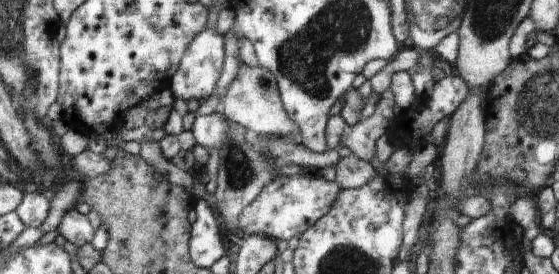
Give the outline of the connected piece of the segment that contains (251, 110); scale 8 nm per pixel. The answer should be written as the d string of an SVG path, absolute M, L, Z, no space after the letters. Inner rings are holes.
M241 62L237 70L236 80L229 85L228 93L222 98L224 115L252 133L269 136L300 137L300 127L293 122L292 117L285 110L284 101L280 95L275 75L272 71L260 66L247 66Z

